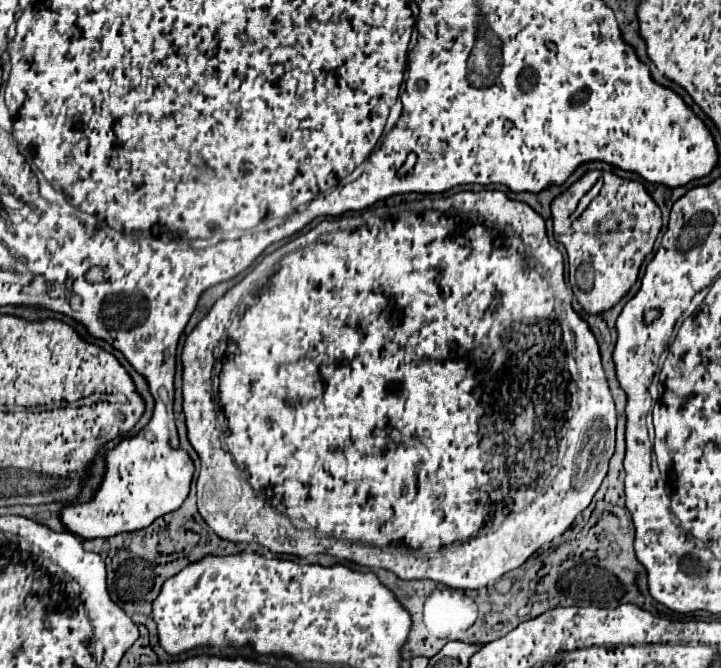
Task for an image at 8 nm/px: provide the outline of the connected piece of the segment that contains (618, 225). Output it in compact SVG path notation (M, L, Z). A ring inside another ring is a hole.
M596 170L557 196L551 204L551 213L554 238L567 251L569 284L574 296L592 314L612 308L632 288L644 258L654 248L654 240L662 228L660 209L640 182L620 178L614 172L602 172L600 178ZM589 261L594 264L596 278L592 290L584 292L578 288L575 274L581 263Z

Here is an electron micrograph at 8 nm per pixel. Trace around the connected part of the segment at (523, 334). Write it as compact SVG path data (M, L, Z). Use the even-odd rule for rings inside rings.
M482 190L482 192L458 192L448 198L424 198L420 202L410 202L404 210L394 208L370 208L362 214L354 216L344 216L336 220L324 220L318 226L314 226L310 232L300 234L286 242L282 248L274 250L272 254L264 256L260 264L254 266L252 272L248 272L236 286L232 286L214 306L212 310L204 316L204 320L192 330L192 334L186 338L184 350L182 350L182 364L184 364L184 374L182 374L182 396L184 396L184 416L186 416L186 428L188 428L188 440L192 448L200 456L200 476L198 476L198 512L204 518L204 522L210 526L214 534L218 534L222 540L230 542L246 542L246 544L260 544L268 548L274 554L292 554L298 558L306 558L310 554L330 554L338 560L348 560L356 562L360 566L368 568L384 568L394 572L402 580L412 580L412 578L430 578L436 582L442 582L450 588L460 588L460 590L478 590L482 586L494 584L498 578L502 578L506 572L522 566L528 556L532 556L542 544L552 542L560 534L564 534L570 524L574 522L574 516L586 510L586 506L592 502L594 494L598 492L606 472L608 472L608 462L614 454L614 432L616 432L616 408L614 408L614 398L608 388L608 380L602 368L600 360L600 350L598 342L588 328L586 320L582 320L574 308L572 308L572 294L566 286L564 277L564 260L562 254L548 244L546 236L546 226L544 218L534 212L528 204L510 200L504 192L500 190ZM220 407L224 416L224 430L222 430L222 440L220 440Z

